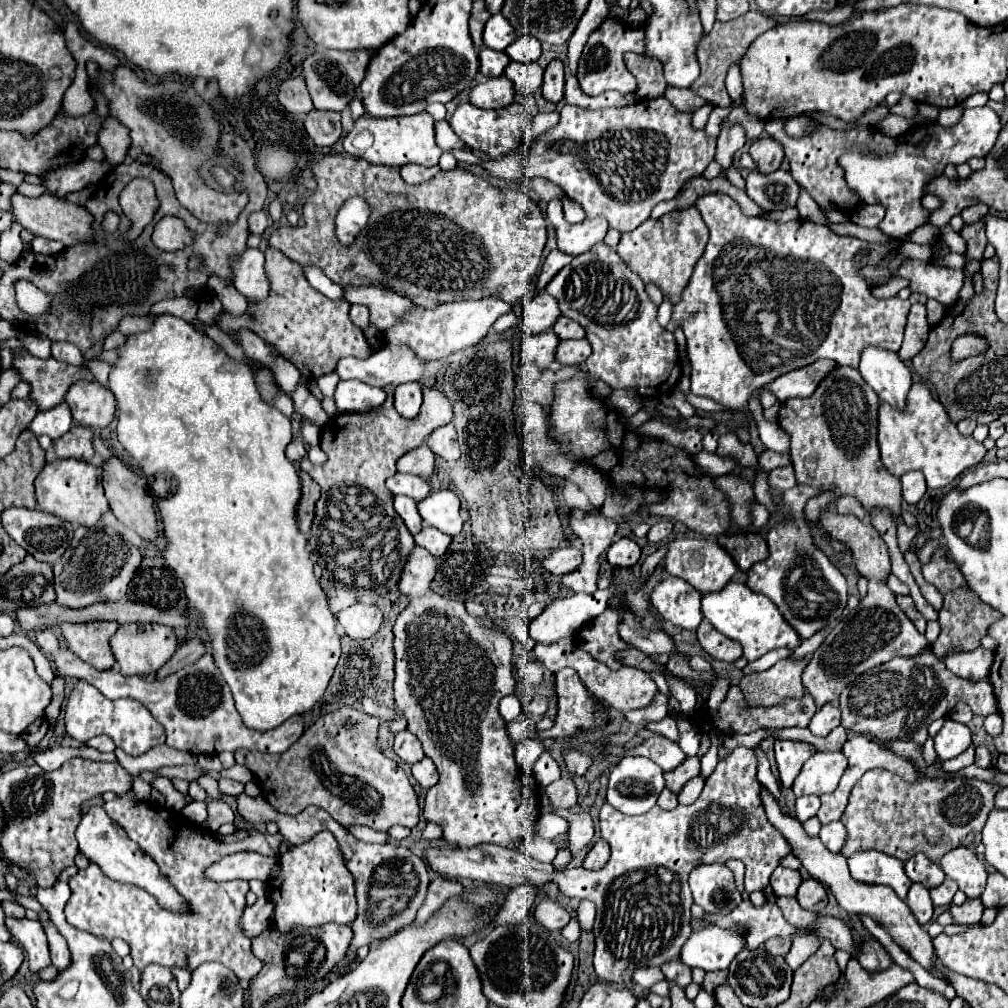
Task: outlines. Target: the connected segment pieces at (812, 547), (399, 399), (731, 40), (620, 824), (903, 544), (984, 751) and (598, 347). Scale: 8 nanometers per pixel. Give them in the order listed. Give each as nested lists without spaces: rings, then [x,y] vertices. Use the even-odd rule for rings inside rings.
[[[796,485],[782,493],[780,505],[786,507],[792,523],[786,525],[774,525],[766,533],[766,541],[770,547],[770,557],[766,561],[760,561],[748,571],[748,587],[756,593],[766,595],[774,601],[774,605],[780,609],[782,617],[790,623],[790,627],[796,629],[800,639],[808,639],[814,633],[822,631],[824,627],[832,627],[846,609],[846,577],[828,561],[828,557],[816,547],[816,543],[810,537],[810,527],[804,521],[804,505],[808,499],[818,497],[820,489],[814,489],[810,485]],[[816,589],[820,591],[820,605],[810,603],[808,591]]]
[[[412,381],[412,383],[402,383],[396,387],[394,407],[402,417],[406,419],[416,417],[420,405],[422,405],[422,385],[420,383]]]
[[[748,11],[746,15],[742,15],[740,19],[734,19],[734,21],[726,21],[726,23],[720,23],[716,21],[714,23],[714,29],[696,45],[696,59],[700,63],[700,77],[692,83],[692,91],[696,95],[700,95],[702,99],[706,101],[712,101],[716,103],[718,107],[728,107],[730,105],[730,97],[726,93],[726,85],[724,85],[724,79],[726,79],[726,73],[730,69],[730,65],[734,63],[740,63],[742,57],[746,55],[748,47],[752,45],[752,41],[762,35],[764,31],[776,27],[778,23],[770,17],[770,15],[764,15],[762,11]]]
[[[738,747],[734,749],[726,761],[720,761],[714,773],[706,779],[706,787],[700,797],[692,805],[678,805],[672,811],[666,811],[654,805],[644,815],[622,815],[612,805],[604,803],[600,809],[600,835],[610,845],[610,859],[598,871],[586,871],[584,867],[574,869],[556,869],[552,863],[542,863],[516,849],[508,849],[502,845],[482,843],[474,847],[428,847],[424,851],[426,865],[444,879],[472,879],[490,885],[518,887],[518,885],[536,885],[556,883],[558,889],[568,897],[582,897],[596,903],[596,921],[594,921],[594,937],[596,937],[596,953],[594,953],[594,969],[596,975],[610,983],[630,983],[632,971],[636,967],[660,965],[668,959],[678,957],[682,945],[690,937],[690,907],[692,893],[688,889],[688,875],[694,867],[702,863],[726,863],[728,859],[740,859],[746,865],[746,891],[762,891],[768,885],[772,871],[778,867],[780,859],[790,853],[790,845],[784,835],[770,825],[764,813],[764,805],[760,799],[762,785],[756,777],[758,759],[754,749]]]
[[[900,523],[900,525],[898,525],[898,545],[900,545],[902,553],[910,549],[910,543],[912,543],[912,539],[916,537],[918,531],[920,531],[918,525],[914,525],[914,527],[908,527],[906,523]]]
[[[984,745],[976,747],[976,765],[986,767],[986,769],[990,769],[990,767],[992,767],[992,757],[990,757],[988,747],[984,747]]]
[[[606,243],[594,245],[584,255],[576,255],[570,265],[566,265],[546,287],[546,291],[556,297],[558,307],[564,317],[580,323],[586,331],[586,339],[592,345],[592,355],[586,359],[584,367],[596,379],[602,379],[612,389],[636,387],[642,397],[662,397],[678,385],[680,365],[678,347],[670,331],[662,329],[656,321],[658,305],[650,301],[644,291],[644,281],[618,257],[618,253]]]

